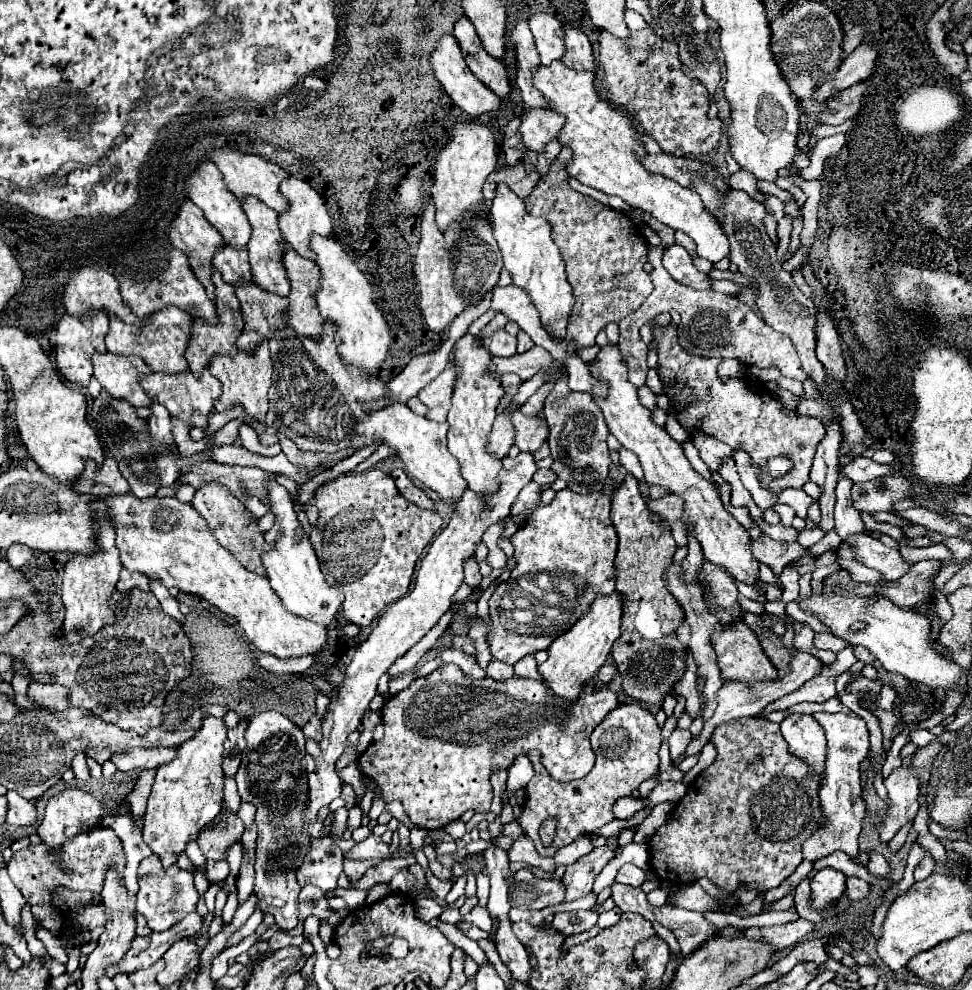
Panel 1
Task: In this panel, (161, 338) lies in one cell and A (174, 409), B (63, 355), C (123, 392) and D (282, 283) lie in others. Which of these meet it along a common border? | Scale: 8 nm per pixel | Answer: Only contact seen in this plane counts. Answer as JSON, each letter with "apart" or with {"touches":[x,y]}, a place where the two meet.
{"A":{"touches":[169,374]},"B":{"touches":[107,333]},"C":{"touches":[133,356]},"D":"apart"}

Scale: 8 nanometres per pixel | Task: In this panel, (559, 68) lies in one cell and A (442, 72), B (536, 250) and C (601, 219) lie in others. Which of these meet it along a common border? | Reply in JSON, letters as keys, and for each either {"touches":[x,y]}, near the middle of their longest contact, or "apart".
{"A":"apart","B":"apart","C":{"touches":[571,161]}}

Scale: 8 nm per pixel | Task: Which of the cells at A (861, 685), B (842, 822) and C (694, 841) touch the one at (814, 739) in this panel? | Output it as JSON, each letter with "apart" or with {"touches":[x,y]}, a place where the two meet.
{"A":"apart","B":{"touches":[826,746]},"C":{"touches":[797,757]}}

